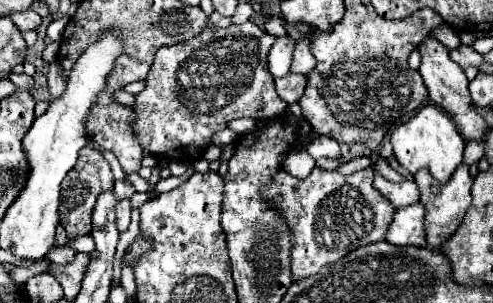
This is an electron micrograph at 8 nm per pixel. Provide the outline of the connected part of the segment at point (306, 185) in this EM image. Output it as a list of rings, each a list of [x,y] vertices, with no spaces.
[[[372,166],[350,176],[342,176],[336,170],[328,172],[314,168],[304,180],[290,176],[284,168],[280,168],[272,182],[262,186],[262,198],[272,202],[272,208],[282,214],[292,234],[290,270],[294,282],[318,274],[322,266],[338,262],[356,248],[384,240],[392,222],[394,206],[378,194],[378,190],[374,190],[372,182]]]

